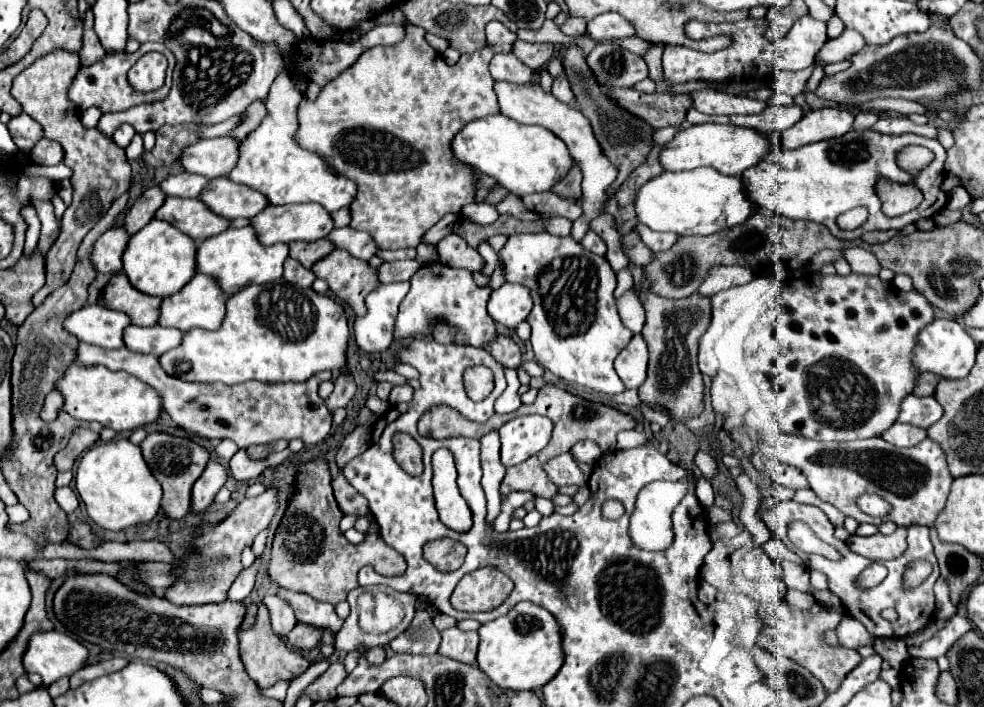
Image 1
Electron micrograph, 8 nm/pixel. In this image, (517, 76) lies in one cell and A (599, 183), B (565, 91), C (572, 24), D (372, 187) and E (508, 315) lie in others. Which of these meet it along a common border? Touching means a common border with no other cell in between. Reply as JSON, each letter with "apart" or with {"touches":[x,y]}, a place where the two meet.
{"A":{"touches":[512,81]},"B":"apart","C":"apart","D":{"touches":[491,60]},"E":"apart"}

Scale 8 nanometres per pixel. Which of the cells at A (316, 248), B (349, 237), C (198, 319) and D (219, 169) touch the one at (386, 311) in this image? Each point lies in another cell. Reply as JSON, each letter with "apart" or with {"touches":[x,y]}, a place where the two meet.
{"A":"apart","B":"apart","C":"apart","D":"apart"}

